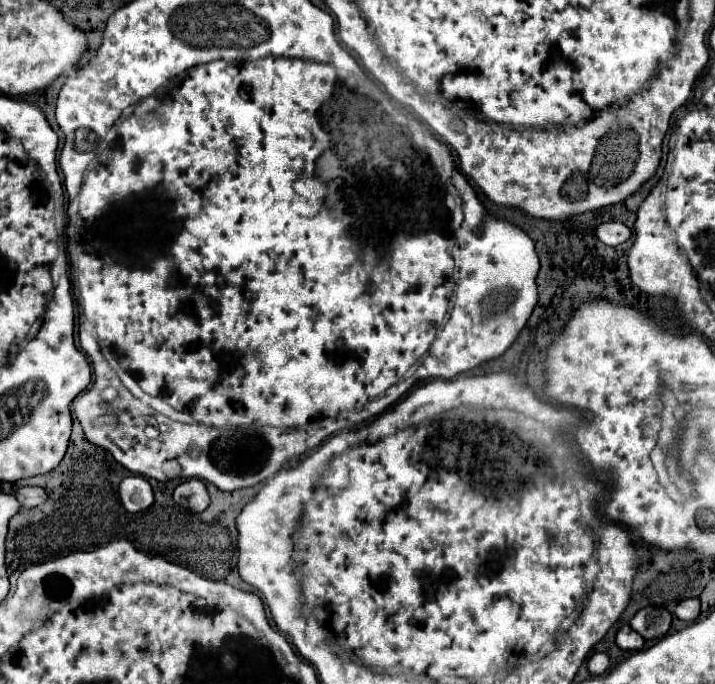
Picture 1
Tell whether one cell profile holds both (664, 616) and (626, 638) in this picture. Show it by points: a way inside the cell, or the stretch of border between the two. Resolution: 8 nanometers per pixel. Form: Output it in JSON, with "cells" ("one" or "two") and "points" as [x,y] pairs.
{"cells":"two","points":[[629,624],[634,630],[636,630],[636,632],[639,632],[640,636],[642,636],[642,638],[645,638],[645,640]]}

